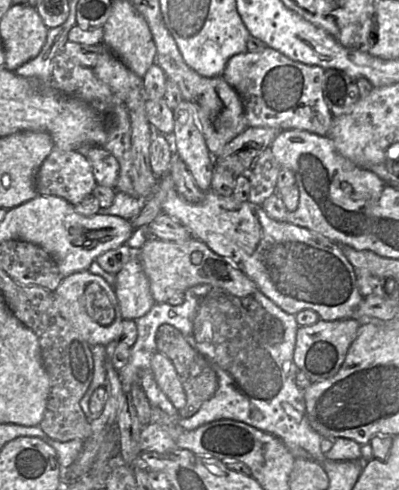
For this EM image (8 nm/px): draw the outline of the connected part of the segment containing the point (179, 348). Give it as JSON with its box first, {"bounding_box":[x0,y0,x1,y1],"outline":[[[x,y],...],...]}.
{"bounding_box":[156,324,219,419],"outline":[[[163,324],[158,328],[156,346],[158,351],[167,356],[174,364],[186,393],[186,404],[179,410],[178,419],[189,418],[201,408],[204,402],[215,395],[219,387],[217,374],[204,356],[188,342],[177,328],[170,324]]]}

